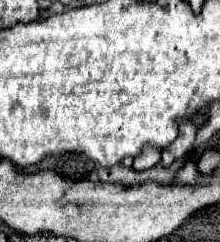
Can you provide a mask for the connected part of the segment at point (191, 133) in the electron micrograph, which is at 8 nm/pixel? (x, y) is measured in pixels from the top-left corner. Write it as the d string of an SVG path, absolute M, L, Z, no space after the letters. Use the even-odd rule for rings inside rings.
M190 121L188 123L180 123L180 131L178 131L176 141L162 151L160 165L162 167L170 167L176 159L186 155L192 149L192 145L194 145L194 137L196 137L196 127Z

